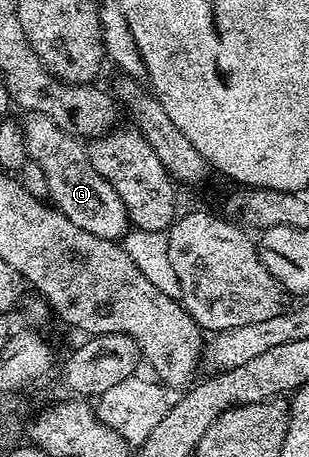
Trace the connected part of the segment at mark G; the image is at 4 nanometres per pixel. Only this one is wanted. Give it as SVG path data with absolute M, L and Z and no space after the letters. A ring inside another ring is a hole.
M27 114L24 119L22 119L21 125L25 136L27 157L37 164L37 168L41 168L41 172L45 172L46 197L49 199L50 205L54 206L56 210L60 210L70 222L77 224L77 228L81 228L93 236L104 238L110 242L122 239L122 234L129 230L125 204L117 196L113 186L91 167L91 162L87 158L80 139L73 134L65 133L61 128L57 128L57 124L53 124L53 120L49 120L49 116Z

